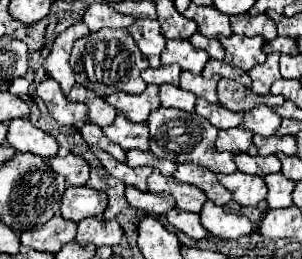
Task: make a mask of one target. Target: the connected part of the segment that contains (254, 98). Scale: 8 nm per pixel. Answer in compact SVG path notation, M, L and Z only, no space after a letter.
M227 78L219 80L217 94L219 94L219 104L231 112L245 112L259 104L267 104L273 108L273 106L285 102L283 96L275 96L275 94L261 96L261 94L255 94L253 90L245 88L243 84L239 84L235 80L227 80Z

